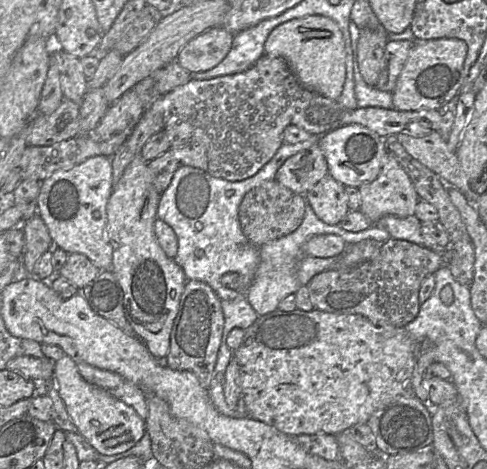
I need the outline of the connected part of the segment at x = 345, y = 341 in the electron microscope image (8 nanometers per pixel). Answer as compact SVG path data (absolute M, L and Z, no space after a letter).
M295 309L284 312L274 310L258 316L256 321L244 330L241 345L233 351L241 376L242 397L248 417L270 425L291 437L299 435L329 434L337 435L356 424L366 424L368 419L378 410L389 405L395 398L410 391L413 369L418 357L418 345L404 327L391 325L378 326L357 314L334 314L317 309L303 311Z

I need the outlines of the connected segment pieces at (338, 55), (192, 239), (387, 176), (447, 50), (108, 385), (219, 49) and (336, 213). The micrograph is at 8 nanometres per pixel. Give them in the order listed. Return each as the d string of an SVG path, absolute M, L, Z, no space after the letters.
M311 15L280 24L268 36L264 52L284 58L304 87L333 100L340 97L346 78L346 52L343 35L331 18Z
M311 135L306 141L289 144L283 142L272 159L266 163L255 175L241 180L228 181L217 178L204 170L192 166L182 165L174 173L166 190L161 194L157 209L157 218L169 225L177 236L178 250L173 260L183 269L187 280L200 280L207 283L218 295L218 289L223 287L220 279L229 272L236 272L253 281L260 261L259 248L253 246L244 236L238 217L239 205L245 194L262 182L273 180L279 167L291 156L308 149L317 143L322 135Z
M386 152L377 177L358 187L359 211L372 223L384 216L412 217L419 197L397 160Z
M457 38L414 40L408 58L398 76L396 86L391 92L394 109L399 111L443 110L449 105L452 105L454 109L460 93L460 76L466 52L466 43Z
M86 363L76 364L79 375L116 399L131 406L144 421L148 415L146 396L139 387L121 375Z
M211 27L186 42L176 61L190 73L209 70L228 54L233 37L224 27Z
M329 174L317 182L305 197L316 216L328 225L338 225L349 211L344 186Z

